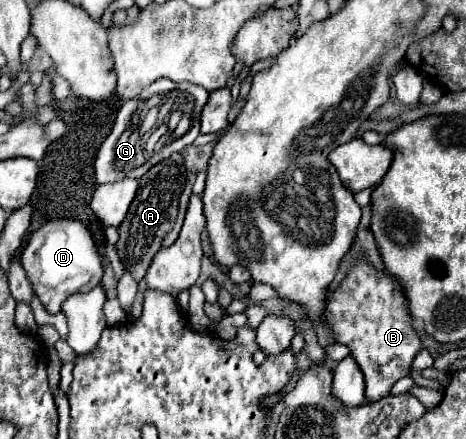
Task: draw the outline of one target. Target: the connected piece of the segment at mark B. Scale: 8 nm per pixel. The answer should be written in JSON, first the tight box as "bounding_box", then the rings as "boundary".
{"bounding_box":[324,258,422,402],"boundary":[[[358,258],[348,270],[342,284],[328,296],[324,308],[324,324],[338,344],[350,350],[366,380],[368,402],[390,396],[392,386],[410,374],[412,360],[422,350],[422,340],[412,326],[404,288],[388,272],[378,272],[368,260]]]}

